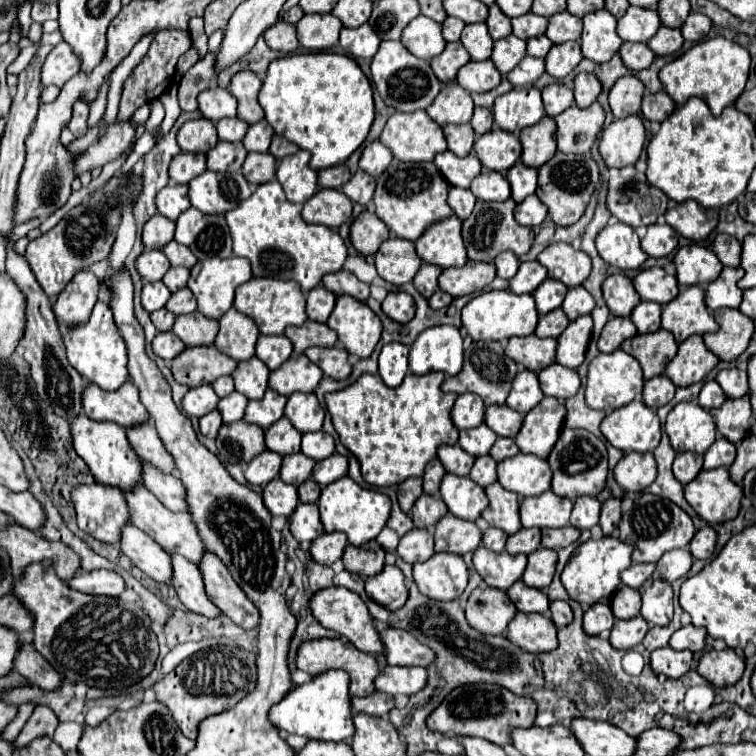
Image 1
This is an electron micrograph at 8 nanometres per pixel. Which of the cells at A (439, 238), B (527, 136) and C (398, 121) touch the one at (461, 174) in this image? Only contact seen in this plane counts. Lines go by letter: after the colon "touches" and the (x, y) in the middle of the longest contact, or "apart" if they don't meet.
A: apart
B: apart
C: touches (438, 153)

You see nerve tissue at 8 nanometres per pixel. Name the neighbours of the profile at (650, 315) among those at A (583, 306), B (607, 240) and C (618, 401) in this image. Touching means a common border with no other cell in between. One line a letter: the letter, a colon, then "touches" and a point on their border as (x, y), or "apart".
A: apart
B: apart
C: apart

